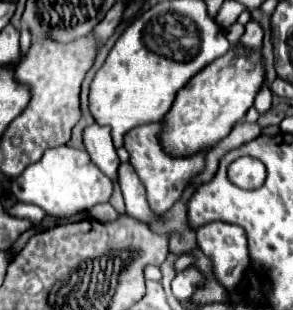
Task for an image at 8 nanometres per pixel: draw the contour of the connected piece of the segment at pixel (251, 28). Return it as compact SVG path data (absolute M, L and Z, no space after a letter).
M251 20L251 22L245 26L245 34L243 34L241 40L237 42L237 46L259 52L259 50L261 50L261 40L263 40L263 30L261 30L261 26L259 26L255 20Z

